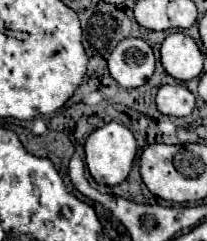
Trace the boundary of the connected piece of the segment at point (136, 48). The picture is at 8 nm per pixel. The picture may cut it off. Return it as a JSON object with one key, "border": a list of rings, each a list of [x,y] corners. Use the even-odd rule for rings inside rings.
{"border":[[[141,38],[121,40],[109,56],[109,72],[123,88],[143,86],[155,70],[151,46]]]}

